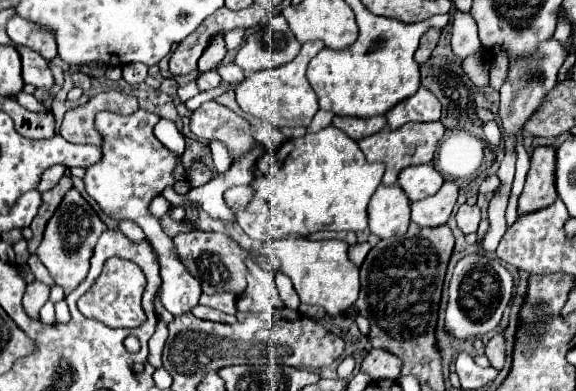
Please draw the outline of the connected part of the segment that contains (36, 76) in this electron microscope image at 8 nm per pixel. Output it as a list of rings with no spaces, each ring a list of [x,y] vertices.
[[[17,46],[17,52],[21,54],[21,60],[23,60],[25,84],[31,84],[41,90],[49,90],[55,84],[49,62],[45,62],[45,58],[41,58],[35,50],[29,50],[27,46]]]

